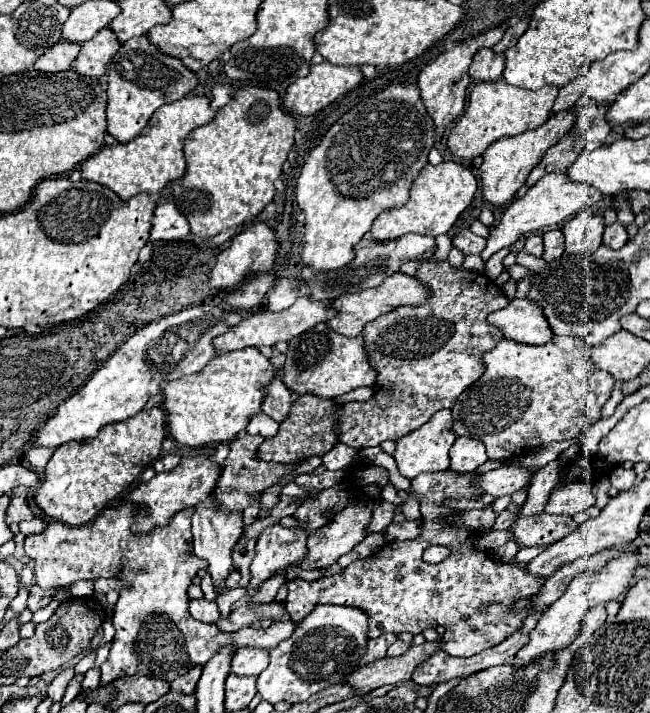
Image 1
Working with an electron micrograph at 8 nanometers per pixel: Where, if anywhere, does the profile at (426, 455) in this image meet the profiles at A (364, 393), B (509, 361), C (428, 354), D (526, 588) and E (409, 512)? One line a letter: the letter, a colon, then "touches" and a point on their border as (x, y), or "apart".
A: apart
B: touches (451, 423)
C: touches (422, 424)
D: touches (430, 471)
E: apart

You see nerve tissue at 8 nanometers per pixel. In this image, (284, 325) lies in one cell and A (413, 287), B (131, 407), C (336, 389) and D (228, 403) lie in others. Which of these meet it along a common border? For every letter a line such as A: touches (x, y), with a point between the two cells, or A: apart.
A: touches (333, 310)
B: touches (216, 336)
C: touches (305, 331)
D: touches (237, 349)

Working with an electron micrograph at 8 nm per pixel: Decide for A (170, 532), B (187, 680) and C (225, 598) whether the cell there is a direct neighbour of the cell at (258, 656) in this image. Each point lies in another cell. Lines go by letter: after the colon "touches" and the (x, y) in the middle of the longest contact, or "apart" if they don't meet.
A: touches (253, 647)
B: apart
C: apart

